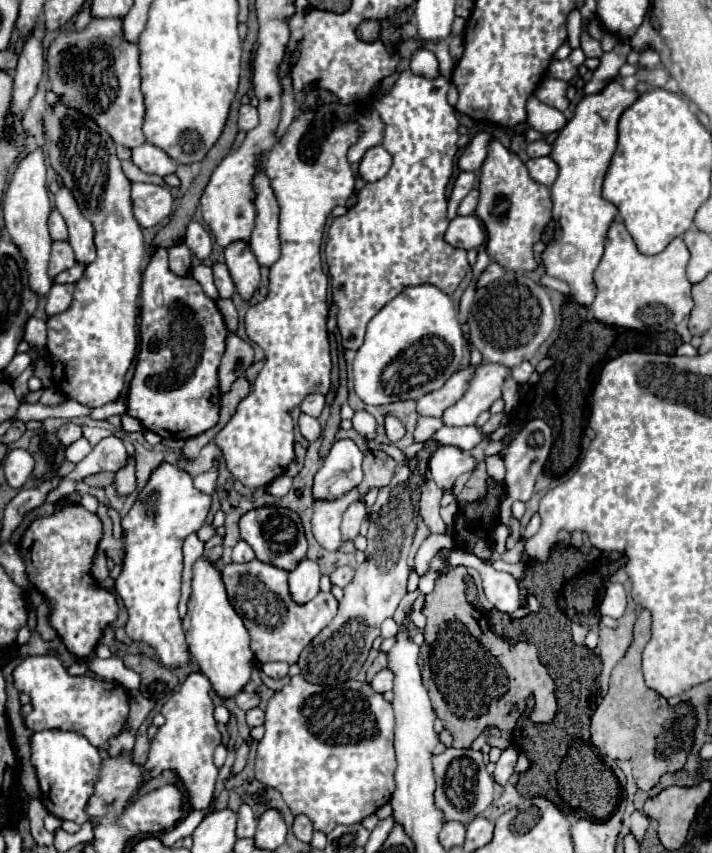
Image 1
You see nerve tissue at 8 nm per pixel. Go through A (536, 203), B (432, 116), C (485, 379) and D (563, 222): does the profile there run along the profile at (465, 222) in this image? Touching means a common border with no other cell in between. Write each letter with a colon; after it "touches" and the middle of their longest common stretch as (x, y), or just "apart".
A: touches (483, 226)
B: touches (450, 243)
C: apart
D: apart

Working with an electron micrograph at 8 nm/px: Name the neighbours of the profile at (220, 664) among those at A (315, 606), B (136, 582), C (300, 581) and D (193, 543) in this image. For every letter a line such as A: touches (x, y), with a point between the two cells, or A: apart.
A: touches (238, 615)
B: touches (185, 639)
C: apart
D: touches (190, 584)

